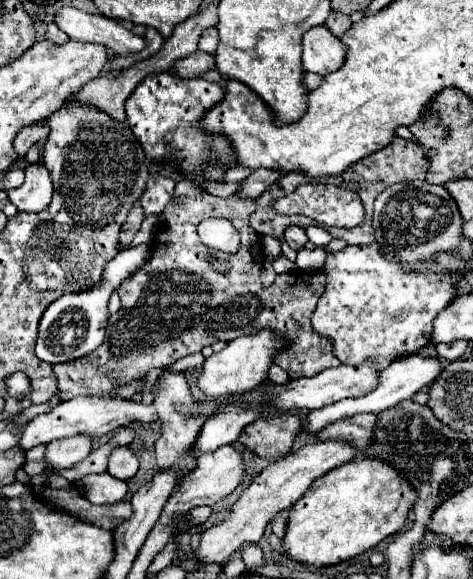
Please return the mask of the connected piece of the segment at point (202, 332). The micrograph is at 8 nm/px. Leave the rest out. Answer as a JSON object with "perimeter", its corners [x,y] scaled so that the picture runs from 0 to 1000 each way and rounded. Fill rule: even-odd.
{"perimeter":[[[393,309],[376,313],[364,347],[338,371],[338,396],[317,423],[317,447],[249,499],[254,534],[228,554],[224,589],[173,620],[110,630],[127,686],[140,693],[161,682],[233,682],[237,668],[271,665],[288,648],[309,648],[317,634],[347,634],[419,610],[436,596],[448,596],[448,585],[490,589],[550,568],[575,568],[613,585],[609,603],[588,613],[588,630],[613,655],[664,651],[693,634],[715,634],[719,627],[702,610],[702,592],[660,568],[651,547],[664,541],[677,506],[685,506],[685,472],[626,465],[613,475],[588,475],[571,496],[554,496],[550,451],[503,451],[524,447],[512,440],[533,444],[533,423],[545,416],[545,402],[529,392],[529,371],[537,364],[537,344],[512,344],[503,337],[465,344],[427,333]],[[440,375],[490,382],[512,406],[516,430],[524,430],[478,444],[490,454],[482,475],[457,472],[427,451],[444,430],[419,413],[414,392]],[[402,523],[427,530],[427,537],[402,537]]]}

